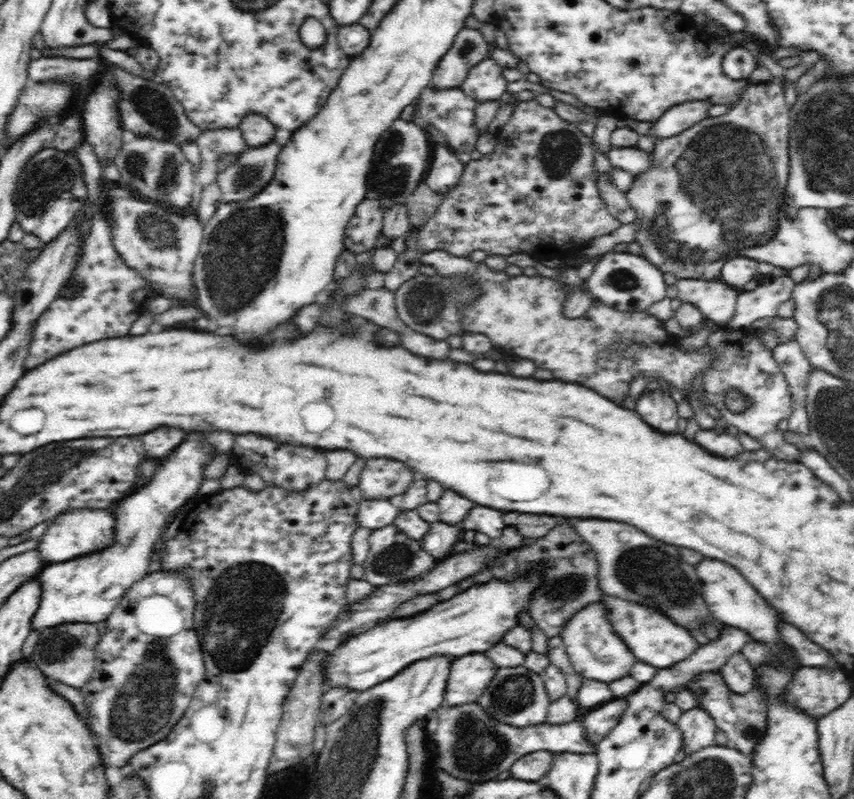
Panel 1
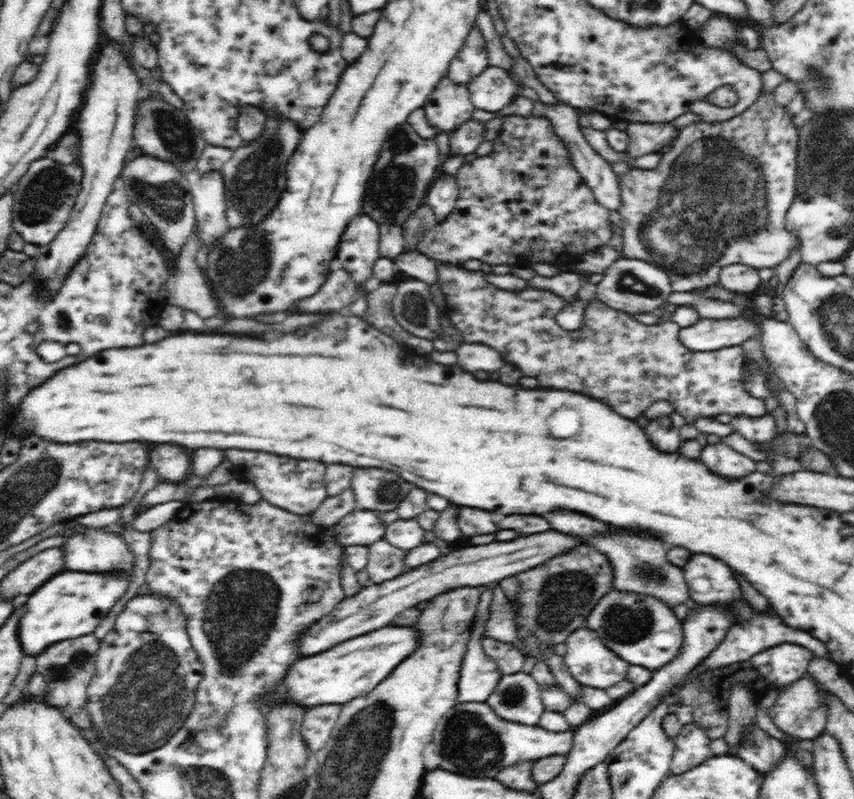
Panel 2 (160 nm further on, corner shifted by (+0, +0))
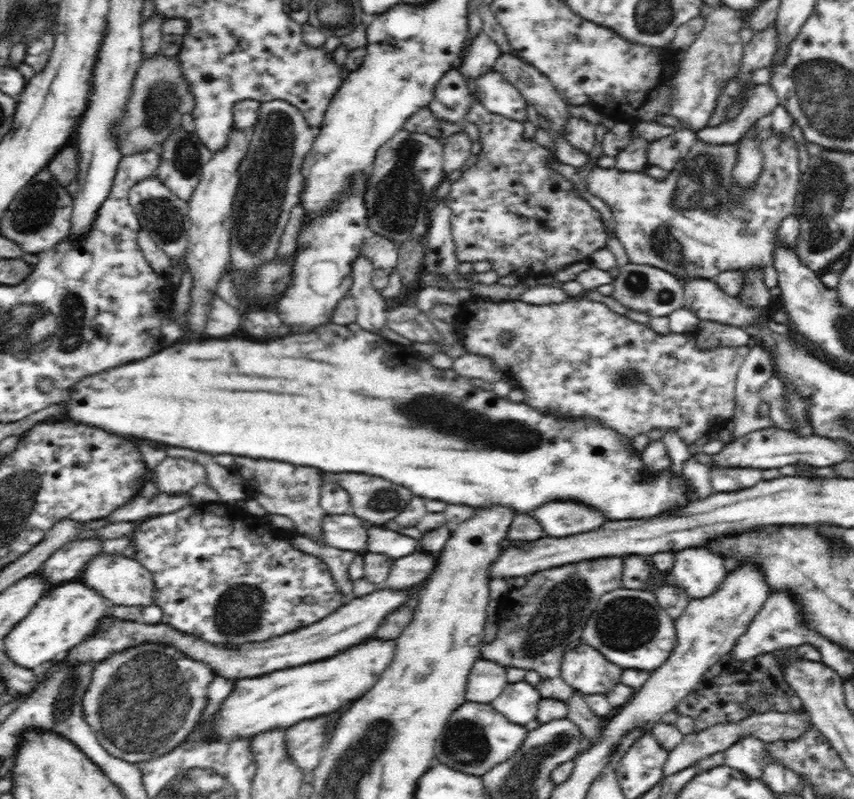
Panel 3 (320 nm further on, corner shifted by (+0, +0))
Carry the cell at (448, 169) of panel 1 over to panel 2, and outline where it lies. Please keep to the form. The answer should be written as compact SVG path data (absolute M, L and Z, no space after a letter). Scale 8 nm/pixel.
M440 170L439 176L430 186L426 196L426 202L432 207L432 213L434 213L437 223L448 219L449 214L454 211L458 194L457 178L446 175L444 171Z

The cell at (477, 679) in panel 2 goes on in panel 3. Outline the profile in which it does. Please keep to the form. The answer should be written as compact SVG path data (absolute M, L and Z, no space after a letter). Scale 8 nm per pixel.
M478 660L470 672L470 678L468 678L467 701L491 704L507 684L506 667L497 662Z

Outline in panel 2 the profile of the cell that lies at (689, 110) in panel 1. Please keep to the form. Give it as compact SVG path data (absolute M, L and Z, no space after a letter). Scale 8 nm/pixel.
M631 122L625 133L628 142L624 151L635 159L644 154L660 151L666 145L672 144L678 136L678 128L671 122Z

